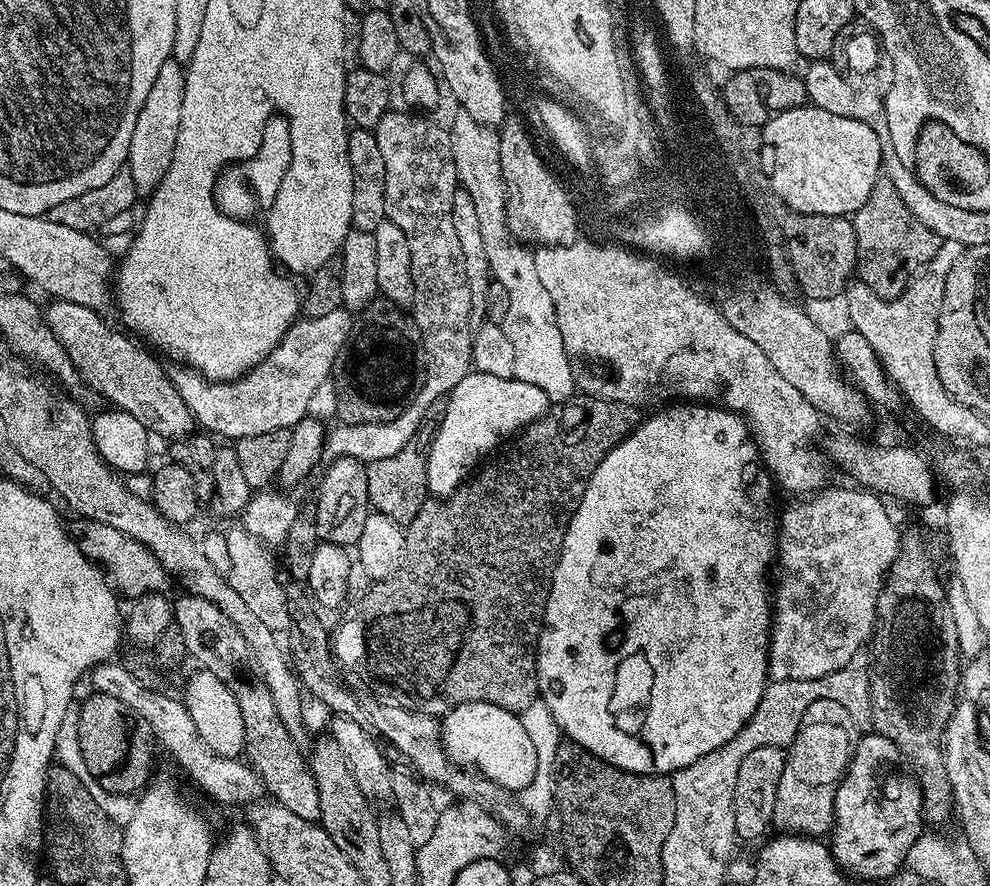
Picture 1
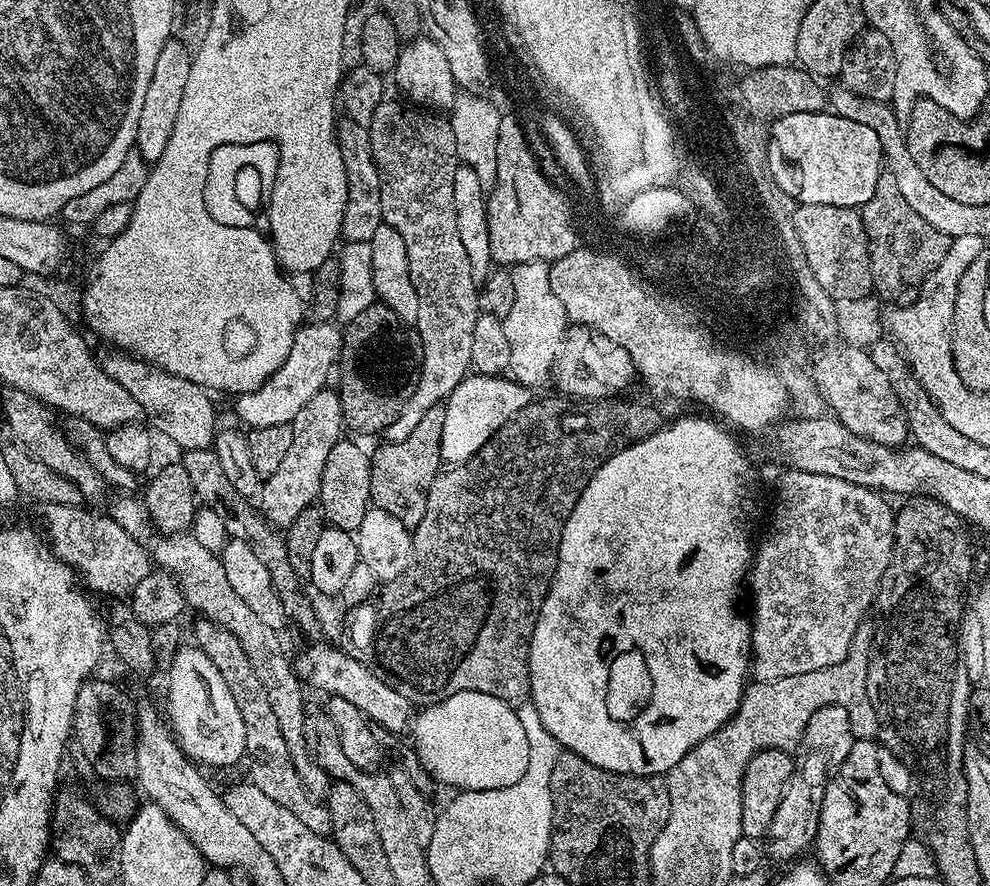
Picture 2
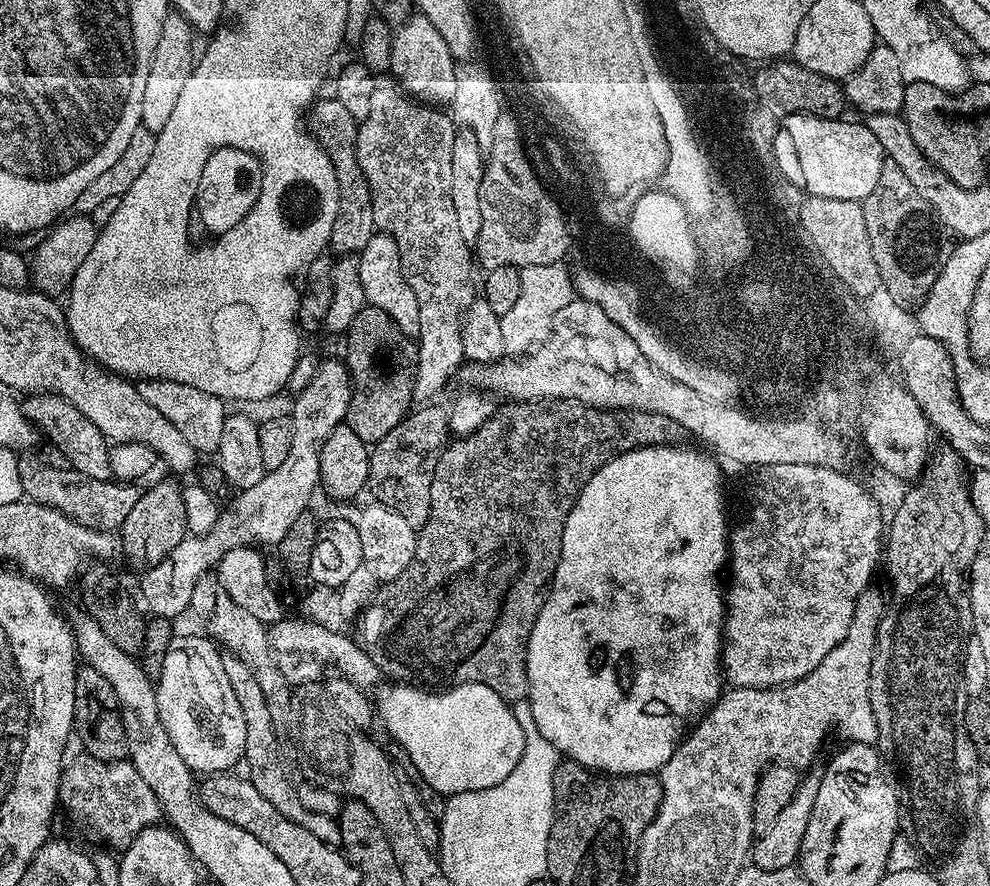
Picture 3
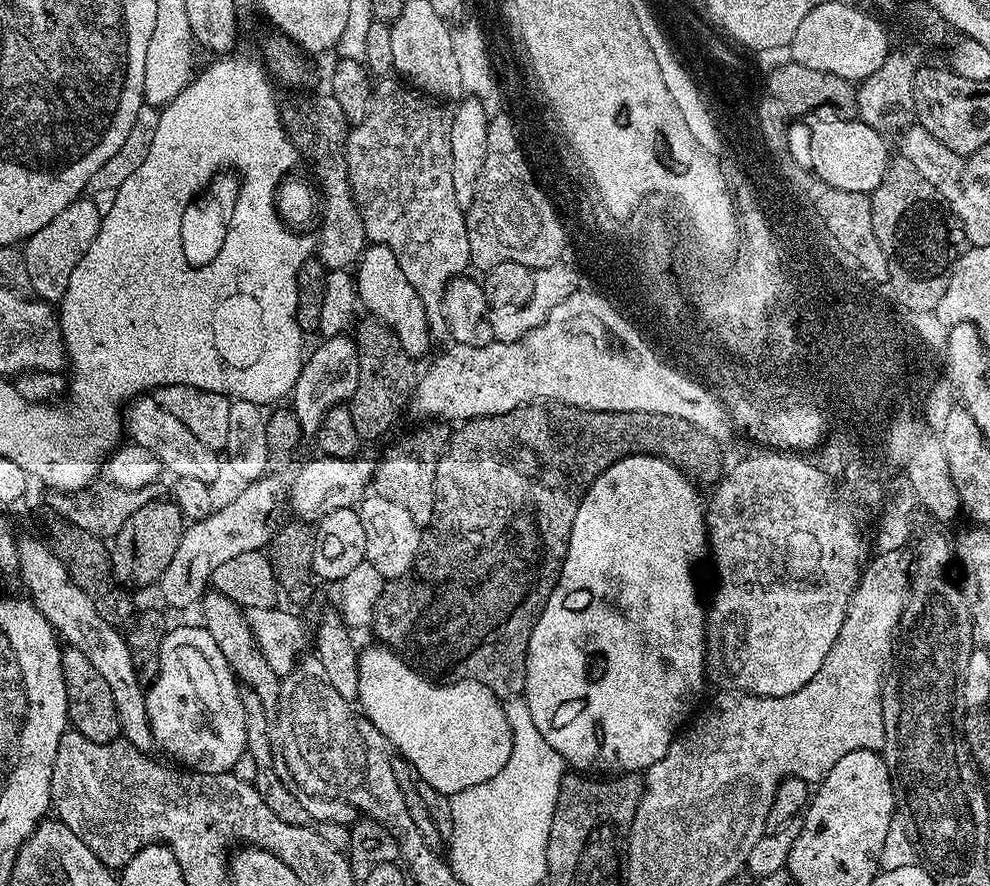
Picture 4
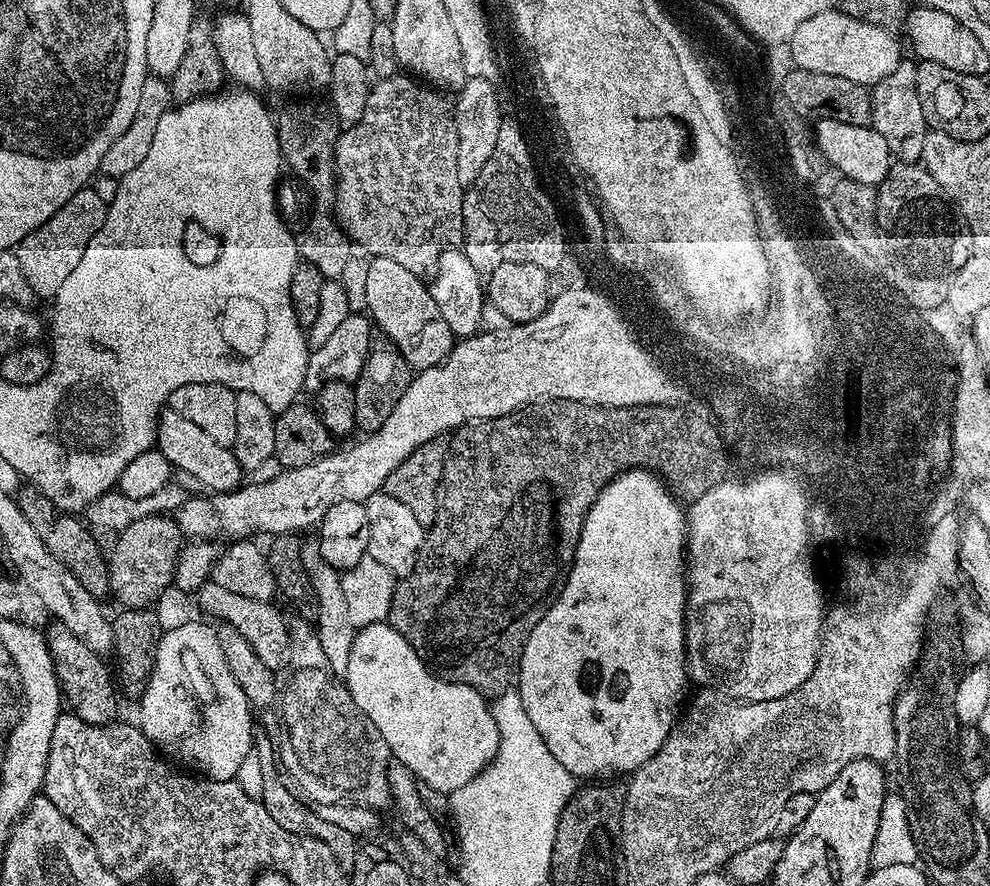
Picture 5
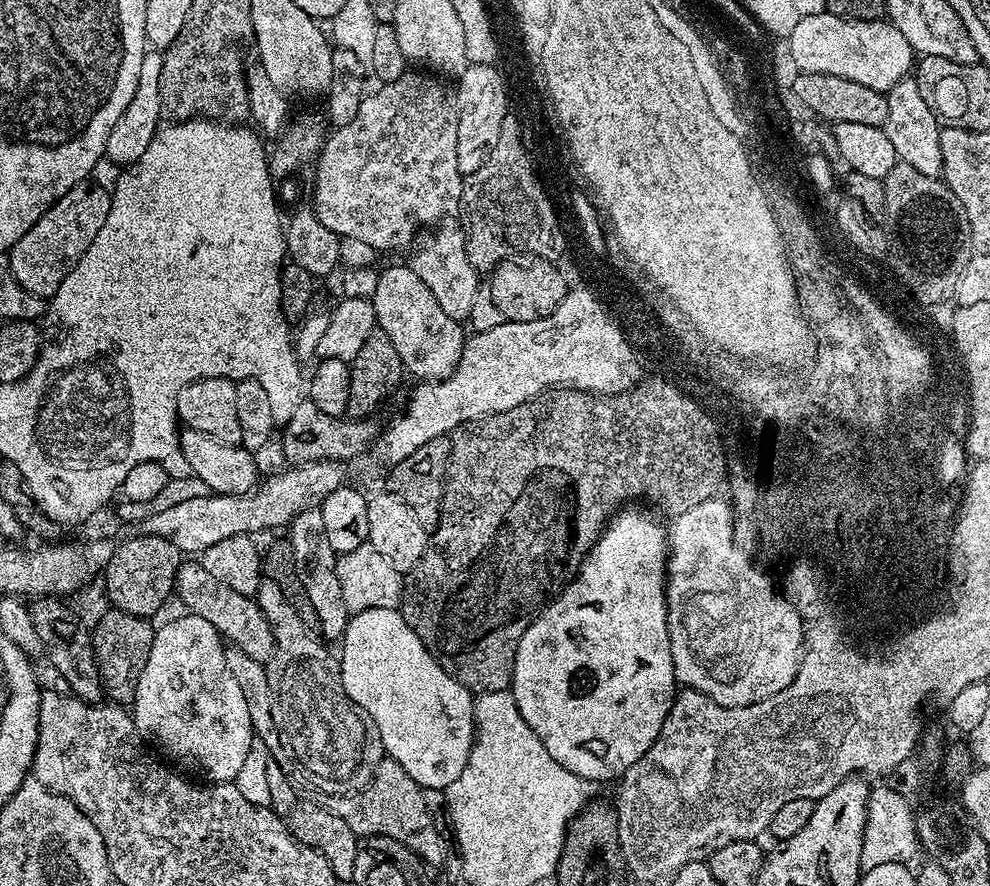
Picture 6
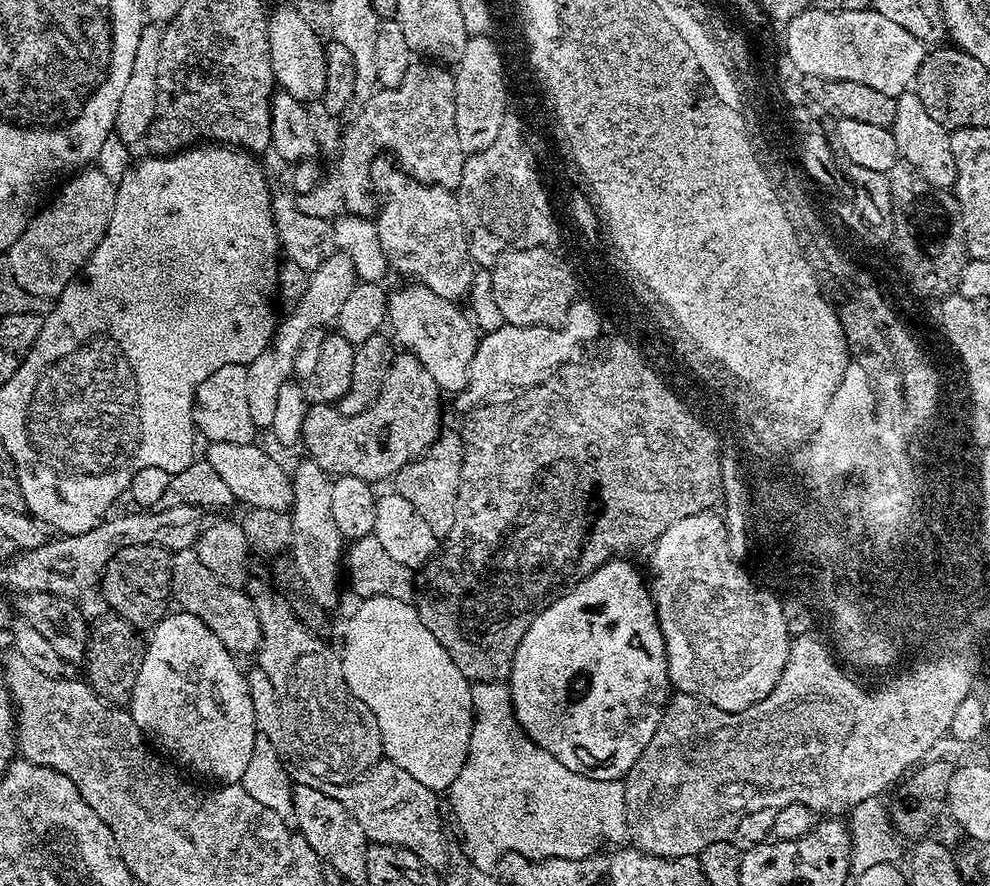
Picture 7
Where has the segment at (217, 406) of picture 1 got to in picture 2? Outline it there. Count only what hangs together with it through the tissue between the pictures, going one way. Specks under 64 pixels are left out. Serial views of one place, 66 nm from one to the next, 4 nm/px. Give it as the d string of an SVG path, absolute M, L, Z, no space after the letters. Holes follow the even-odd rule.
M305 323L297 328L296 337L290 346L290 354L286 362L261 388L252 392L242 392L235 397L236 416L242 423L248 424L249 429L262 426L276 426L278 424L291 424L292 419L320 392L328 380L328 375L333 375L340 358L342 332L335 323L313 324Z

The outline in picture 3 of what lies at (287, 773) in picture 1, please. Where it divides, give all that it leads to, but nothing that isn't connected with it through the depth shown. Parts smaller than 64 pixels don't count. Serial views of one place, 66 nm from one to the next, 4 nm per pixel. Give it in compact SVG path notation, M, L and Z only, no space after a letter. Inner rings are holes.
M224 652L222 670L226 670L226 679L230 681L234 698L238 698L238 707L242 709L242 719L246 721L246 750L242 761L243 767L248 767L246 779L254 786L254 790L258 790L258 794L262 794L262 798L266 798L266 802L270 802L270 806L274 806L274 810L278 810L278 814L290 818L290 822L302 826L302 830L310 830L310 834L314 834L318 842L339 845L339 819L326 814L314 814L314 810L306 810L306 806L302 806L302 801L298 798L293 781L288 781L287 774L280 772L280 764L276 761L276 752L272 748L278 747L282 740L270 718L270 706L266 706L262 686L258 686L258 678L254 678L252 668L246 666L246 662L242 662L233 652Z

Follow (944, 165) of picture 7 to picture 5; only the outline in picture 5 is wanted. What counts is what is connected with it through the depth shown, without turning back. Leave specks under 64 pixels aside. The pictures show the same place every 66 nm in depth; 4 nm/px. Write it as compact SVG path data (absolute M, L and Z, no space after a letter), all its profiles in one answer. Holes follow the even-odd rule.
M908 58L901 59L898 67L886 74L886 78L879 80L871 93L874 109L871 127L882 134L882 138L886 138L886 146L897 161L919 161L924 155L924 136L930 131L930 125L924 117L922 102L918 98L916 64L908 61Z

